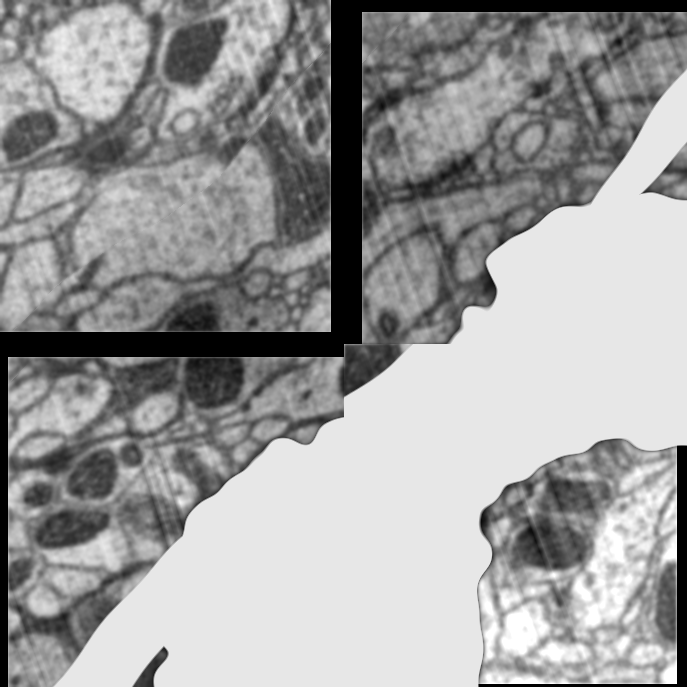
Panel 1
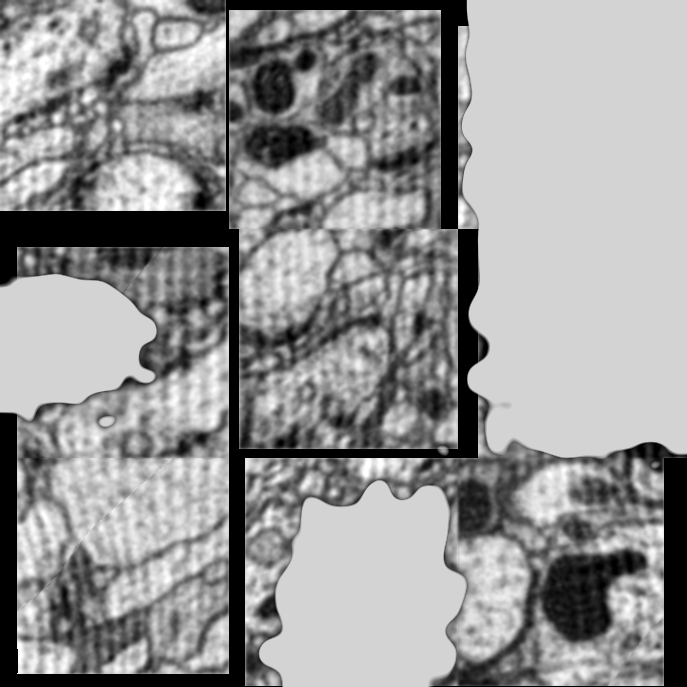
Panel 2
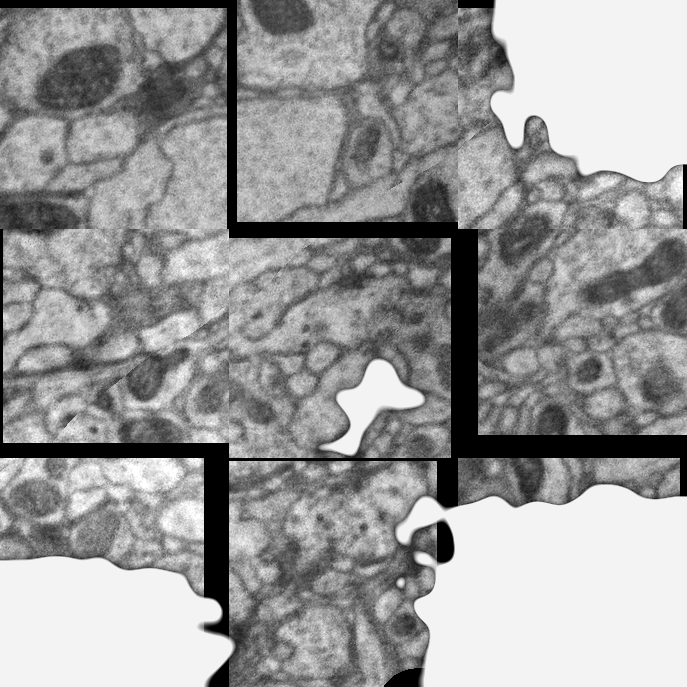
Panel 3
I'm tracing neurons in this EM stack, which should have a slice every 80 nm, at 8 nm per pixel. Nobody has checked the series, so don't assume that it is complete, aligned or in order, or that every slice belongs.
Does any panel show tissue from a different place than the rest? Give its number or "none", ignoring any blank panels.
none

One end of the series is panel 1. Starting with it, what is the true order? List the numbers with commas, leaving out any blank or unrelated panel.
1, 2, 3

